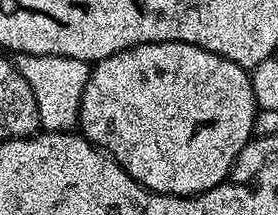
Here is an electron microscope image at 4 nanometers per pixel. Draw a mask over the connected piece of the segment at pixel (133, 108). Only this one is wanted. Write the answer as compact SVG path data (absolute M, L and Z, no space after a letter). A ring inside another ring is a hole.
M160 42L159 44L137 44L135 48L125 48L122 52L112 54L108 58L97 61L91 67L88 86L84 86L84 98L80 102L78 128L95 148L109 152L110 157L125 170L143 188L149 192L158 192L162 196L198 196L202 192L212 190L229 177L232 166L236 162L236 154L244 150L246 143L254 136L254 113L256 105L252 94L252 82L247 69L233 64L223 56L212 54L203 48L180 42Z

